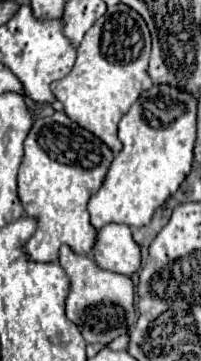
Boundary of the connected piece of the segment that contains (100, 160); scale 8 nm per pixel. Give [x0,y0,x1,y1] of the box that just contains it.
[18,111,114,263]

